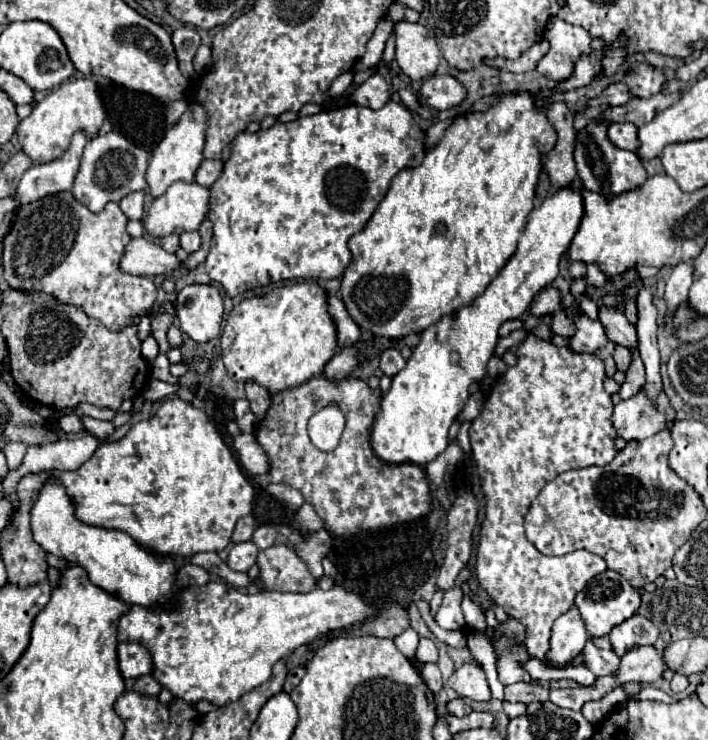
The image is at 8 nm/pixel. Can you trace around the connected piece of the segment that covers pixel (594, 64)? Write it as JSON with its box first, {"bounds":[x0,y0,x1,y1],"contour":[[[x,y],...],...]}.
{"bounds":[556,39,602,91],"contour":[[[594,39],[592,41],[592,57],[582,57],[578,63],[576,63],[576,73],[568,79],[568,81],[562,81],[558,83],[556,91],[570,91],[570,89],[578,89],[578,87],[584,87],[588,83],[594,81],[594,77],[600,73],[600,57],[602,57],[602,45],[600,45],[600,39]]]}

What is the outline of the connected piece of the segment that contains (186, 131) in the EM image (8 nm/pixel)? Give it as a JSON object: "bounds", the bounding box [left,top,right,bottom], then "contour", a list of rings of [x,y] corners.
{"bounds":[146,105,204,199],"contour":[[[188,105],[188,111],[180,117],[178,125],[170,127],[160,145],[154,149],[148,171],[146,171],[146,183],[148,183],[148,193],[158,199],[160,195],[166,193],[166,189],[174,181],[194,181],[194,173],[200,165],[202,157],[202,147],[204,147],[204,109],[200,105]]]}

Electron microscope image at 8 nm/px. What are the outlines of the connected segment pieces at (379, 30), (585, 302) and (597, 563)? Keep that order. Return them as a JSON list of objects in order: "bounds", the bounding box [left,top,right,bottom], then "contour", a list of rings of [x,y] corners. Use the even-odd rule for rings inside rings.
[{"bounds":[352,19,394,71],"contour":[[[390,19],[380,21],[380,25],[376,27],[372,39],[368,41],[368,49],[366,49],[364,57],[352,67],[352,71],[362,71],[362,69],[368,69],[368,67],[374,67],[380,61],[382,51],[384,51],[384,43],[386,43],[392,29],[394,29],[394,23]]]},{"bounds":[580,293,598,319],"contour":[[[584,293],[582,295],[582,299],[580,299],[580,309],[590,317],[590,319],[598,319],[596,315],[598,315],[598,305]]]},{"bounds":[470,333,618,667],"contour":[[[528,333],[524,343],[516,349],[516,359],[518,363],[508,367],[508,371],[496,379],[482,413],[472,421],[470,427],[472,457],[478,465],[486,499],[486,515],[482,519],[476,545],[476,577],[480,587],[496,601],[496,605],[524,625],[530,659],[538,659],[542,665],[554,667],[546,657],[550,651],[552,623],[574,605],[576,593],[594,575],[606,571],[606,561],[586,550],[576,550],[562,557],[542,555],[532,543],[528,543],[522,521],[540,489],[556,475],[576,467],[610,463],[616,455],[614,441],[618,435],[610,421],[614,403],[602,385],[606,371],[600,357],[574,353],[568,347],[556,347],[550,341]]]}]

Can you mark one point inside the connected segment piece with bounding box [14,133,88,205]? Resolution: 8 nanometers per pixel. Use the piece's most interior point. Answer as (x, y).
(45, 179)

